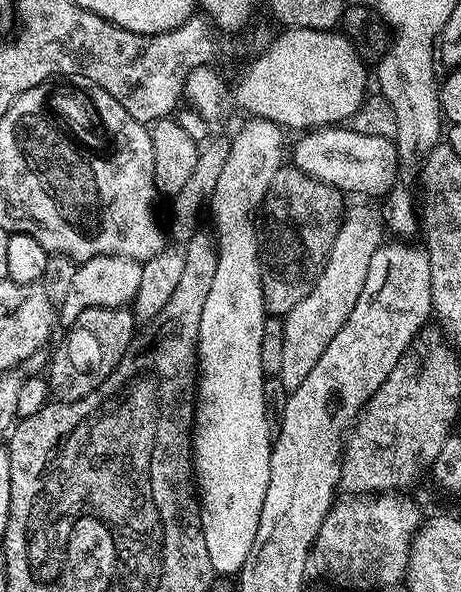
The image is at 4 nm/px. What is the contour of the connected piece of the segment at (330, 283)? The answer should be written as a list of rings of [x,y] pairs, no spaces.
[[[366,202],[356,203],[359,203],[356,207],[348,206],[344,210],[343,224],[333,241],[333,249],[329,253],[327,263],[323,266],[323,271],[313,285],[313,289],[304,299],[297,301],[297,305],[293,305],[291,312],[283,319],[285,341],[281,349],[281,369],[277,378],[289,389],[301,385],[301,381],[305,381],[305,377],[309,377],[309,369],[313,369],[313,365],[317,365],[317,360],[321,358],[321,353],[325,353],[329,341],[333,341],[333,337],[337,337],[337,329],[341,329],[341,325],[345,325],[345,321],[349,321],[349,313],[353,313],[353,305],[357,305],[357,297],[361,297],[361,289],[365,286],[365,273],[369,273],[369,261],[372,259],[373,253],[377,253],[377,249],[384,246],[385,223],[380,212],[378,215],[373,208],[366,207],[363,204]]]

